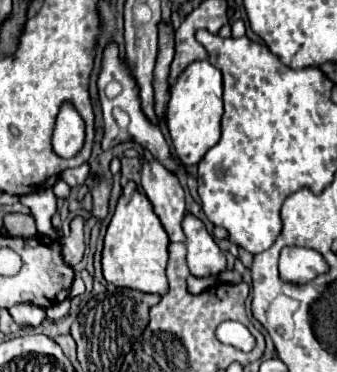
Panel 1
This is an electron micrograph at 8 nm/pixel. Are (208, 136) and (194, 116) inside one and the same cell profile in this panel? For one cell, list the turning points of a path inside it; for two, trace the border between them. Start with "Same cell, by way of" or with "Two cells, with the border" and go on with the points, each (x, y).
Same cell, by way of (204, 123)

